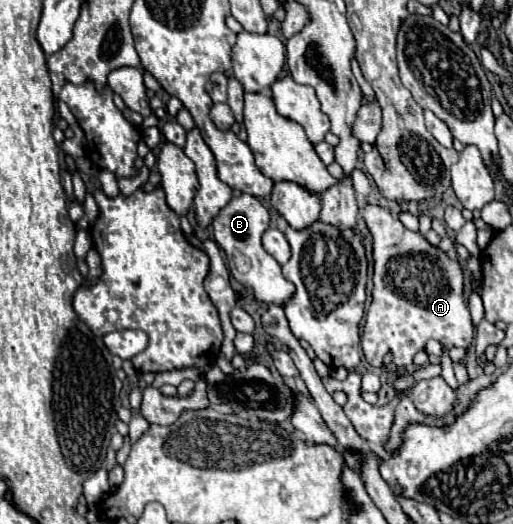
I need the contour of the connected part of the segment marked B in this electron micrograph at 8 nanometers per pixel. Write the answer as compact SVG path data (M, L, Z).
M241 194L237 199L231 199L213 219L215 241L225 251L229 269L233 277L253 293L255 301L261 305L279 305L285 307L287 301L295 295L295 285L287 281L281 273L281 265L263 249L261 233L269 227L269 213L267 209L253 197Z

